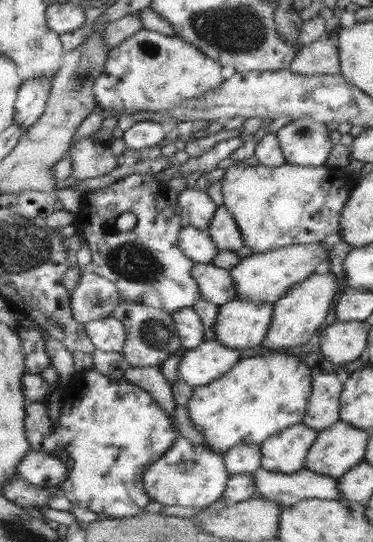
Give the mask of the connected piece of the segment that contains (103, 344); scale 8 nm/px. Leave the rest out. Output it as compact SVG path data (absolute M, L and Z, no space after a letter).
M114 316L88 322L87 333L96 348L104 352L120 353L126 336L124 324Z

